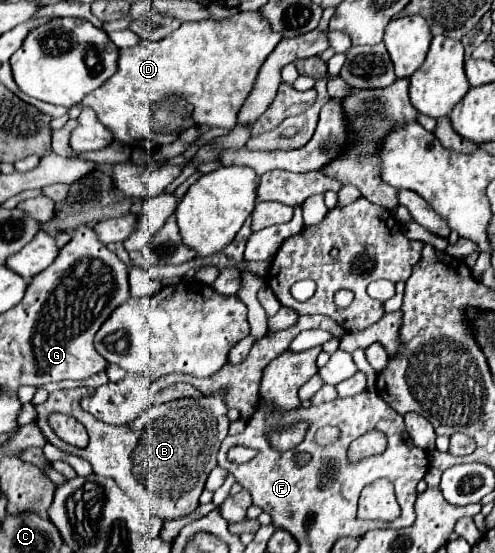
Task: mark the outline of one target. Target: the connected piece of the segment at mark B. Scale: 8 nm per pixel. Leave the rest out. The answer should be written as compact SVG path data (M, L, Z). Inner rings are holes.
M93 387L59 389L53 391L45 403L37 405L37 423L47 441L67 453L87 459L95 475L111 477L141 509L147 509L149 515L169 521L193 513L195 507L199 507L199 497L203 493L207 475L217 465L219 447L227 437L229 421L223 399L215 399L215 395L201 399L177 399L157 405L157 413L155 409L141 413L127 425L107 425L83 411L79 405L83 397L93 393ZM51 413L75 417L87 429L89 445L79 449L59 439L49 425Z

